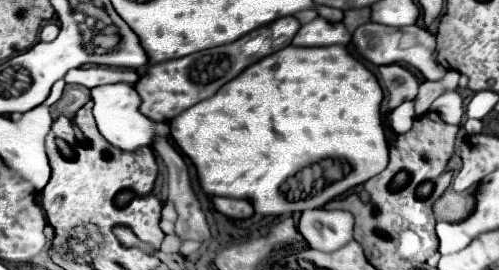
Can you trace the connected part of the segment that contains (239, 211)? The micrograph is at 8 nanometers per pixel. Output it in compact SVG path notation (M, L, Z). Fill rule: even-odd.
M214 197L214 209L230 219L248 219L254 215L252 205L246 199L230 199L230 197Z

